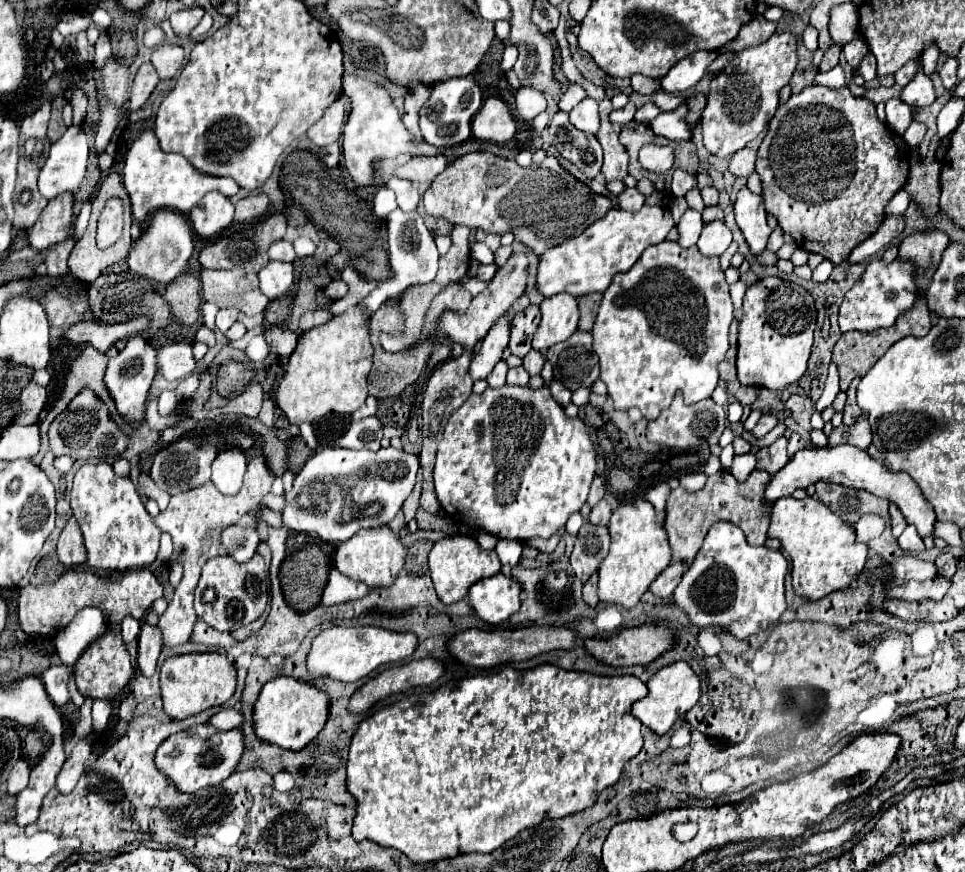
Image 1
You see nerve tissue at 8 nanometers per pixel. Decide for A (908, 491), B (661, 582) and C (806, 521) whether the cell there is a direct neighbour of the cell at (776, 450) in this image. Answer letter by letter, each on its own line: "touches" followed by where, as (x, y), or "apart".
A: touches (781, 467)
B: touches (764, 470)
C: apart

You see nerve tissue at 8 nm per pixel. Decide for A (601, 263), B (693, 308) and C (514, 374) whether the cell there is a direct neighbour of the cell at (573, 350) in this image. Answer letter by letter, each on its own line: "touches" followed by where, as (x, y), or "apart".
A: apart
B: touches (595, 354)
C: apart

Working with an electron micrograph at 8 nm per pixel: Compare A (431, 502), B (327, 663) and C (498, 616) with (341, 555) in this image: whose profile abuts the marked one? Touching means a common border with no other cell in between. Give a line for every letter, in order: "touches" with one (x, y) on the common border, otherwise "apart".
A: apart
B: apart
C: apart

